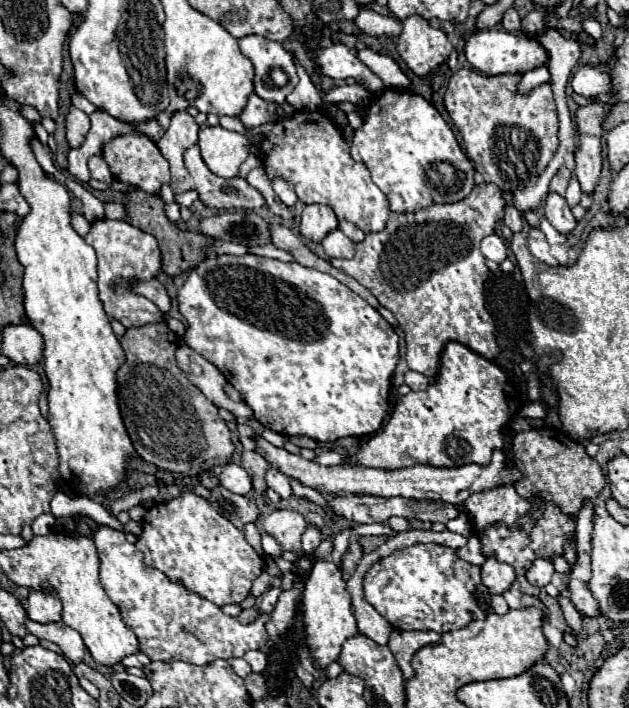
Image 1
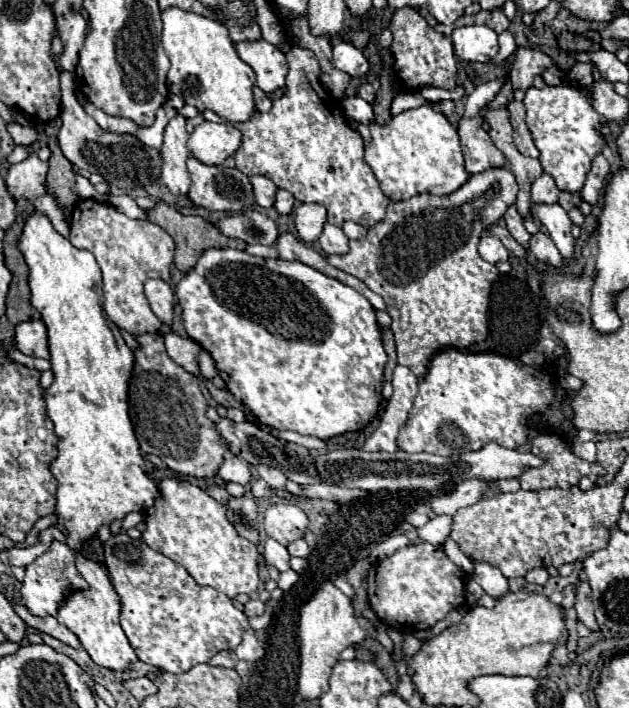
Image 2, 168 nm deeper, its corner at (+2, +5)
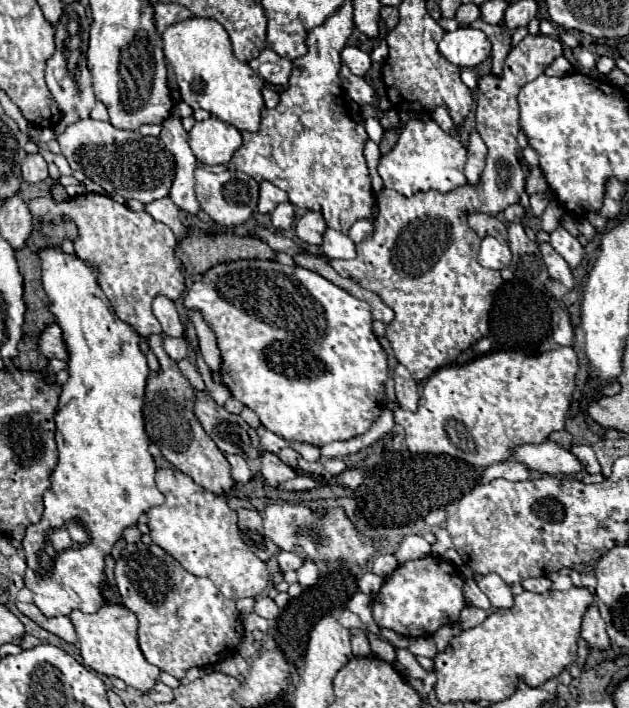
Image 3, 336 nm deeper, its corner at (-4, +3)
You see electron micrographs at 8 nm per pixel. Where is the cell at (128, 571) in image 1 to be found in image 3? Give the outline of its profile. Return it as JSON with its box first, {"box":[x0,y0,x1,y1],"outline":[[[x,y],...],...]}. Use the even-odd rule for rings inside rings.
{"box":[116,544,244,680],"outline":[[[128,544],[122,552],[122,558],[116,562],[116,586],[122,596],[122,604],[132,610],[140,622],[138,626],[138,642],[146,656],[146,660],[158,666],[162,672],[172,674],[182,680],[186,672],[194,666],[214,666],[226,656],[236,654],[238,644],[242,640],[244,628],[240,612],[236,610],[234,600],[220,594],[220,590],[208,580],[190,574],[182,568],[182,564],[172,558],[166,550],[152,544]]]}

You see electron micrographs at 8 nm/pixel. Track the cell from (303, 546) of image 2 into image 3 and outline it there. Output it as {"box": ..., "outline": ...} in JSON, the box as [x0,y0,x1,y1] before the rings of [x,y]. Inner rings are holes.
{"box":[276,552,302,572],"outline":[[[280,552],[280,554],[276,556],[276,562],[278,562],[280,572],[298,570],[298,568],[302,566],[302,560],[300,560],[296,554],[290,554],[290,552]]]}

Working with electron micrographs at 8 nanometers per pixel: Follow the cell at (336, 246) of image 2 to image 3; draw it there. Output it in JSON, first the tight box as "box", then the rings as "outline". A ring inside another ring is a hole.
{"box":[322,228,356,260],"outline":[[[332,228],[326,230],[324,234],[324,242],[322,242],[322,252],[332,260],[332,258],[354,258],[356,256],[356,250],[354,250],[354,242],[342,234],[342,232],[336,232]]]}

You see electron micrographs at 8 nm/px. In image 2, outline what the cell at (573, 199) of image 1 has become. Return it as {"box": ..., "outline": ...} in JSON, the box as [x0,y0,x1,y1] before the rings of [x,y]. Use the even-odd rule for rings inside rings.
{"box":[558,192,582,211],"outline":[[[560,192],[558,203],[566,210],[569,211],[582,201],[581,197],[577,194],[571,194],[569,192]]]}

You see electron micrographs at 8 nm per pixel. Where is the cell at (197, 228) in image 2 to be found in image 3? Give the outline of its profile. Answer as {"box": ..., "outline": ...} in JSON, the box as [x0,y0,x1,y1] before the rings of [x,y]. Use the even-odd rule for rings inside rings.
{"box":[176,232,276,274],"outline":[[[202,232],[196,234],[188,234],[186,240],[182,240],[176,248],[176,256],[180,258],[182,266],[186,268],[188,274],[204,274],[206,270],[210,270],[212,266],[220,264],[220,262],[234,262],[234,260],[250,260],[250,258],[258,258],[258,260],[276,260],[276,252],[262,242],[256,236],[236,236],[236,234],[216,234],[216,236],[208,236]]]}

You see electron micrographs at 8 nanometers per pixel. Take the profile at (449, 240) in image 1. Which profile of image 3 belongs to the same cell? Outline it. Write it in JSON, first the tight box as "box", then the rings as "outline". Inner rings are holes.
{"box":[332,34,562,382],"outline":[[[536,34],[526,36],[518,46],[510,50],[510,54],[504,60],[502,76],[486,74],[478,78],[478,96],[476,96],[476,132],[488,146],[486,154],[486,168],[482,172],[478,186],[462,186],[454,194],[440,194],[436,190],[418,192],[410,198],[404,198],[396,190],[384,188],[378,196],[378,218],[376,218],[376,230],[370,238],[356,244],[358,256],[354,260],[332,260],[332,268],[338,274],[348,272],[352,280],[356,280],[362,288],[374,292],[380,296],[380,300],[394,310],[396,318],[386,328],[386,338],[392,344],[392,350],[396,354],[396,360],[404,364],[412,378],[416,382],[424,382],[430,378],[436,370],[452,364],[462,350],[478,342],[488,334],[488,314],[492,306],[494,292],[502,284],[502,276],[498,270],[490,270],[478,264],[478,244],[480,236],[468,226],[466,212],[478,210],[486,214],[498,214],[506,206],[516,204],[520,194],[524,192],[524,172],[518,162],[518,142],[516,136],[520,132],[518,126],[518,90],[544,74],[544,70],[562,54],[562,42],[552,36]]]}

